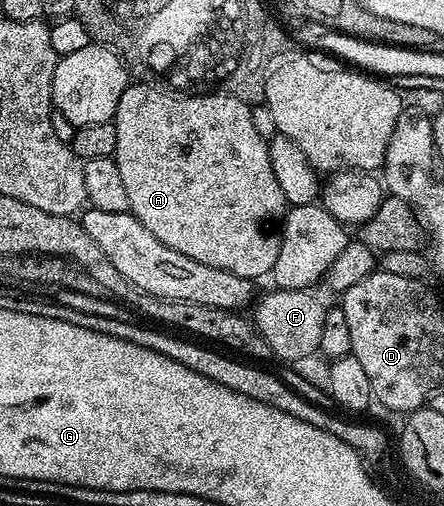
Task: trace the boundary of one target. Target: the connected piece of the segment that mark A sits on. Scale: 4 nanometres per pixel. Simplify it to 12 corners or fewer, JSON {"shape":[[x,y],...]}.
{"shape":[[127,83],[129,212],[257,281],[288,205],[251,105]]}

